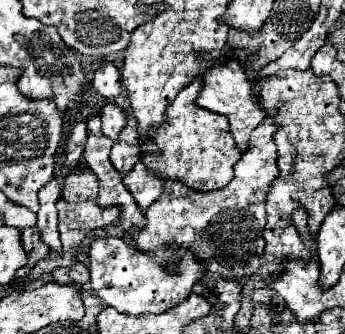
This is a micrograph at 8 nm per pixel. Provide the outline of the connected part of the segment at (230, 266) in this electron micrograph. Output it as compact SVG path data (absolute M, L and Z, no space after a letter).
M269 113L265 121L251 133L249 149L235 165L235 175L225 189L213 193L197 193L181 185L179 181L167 181L163 197L147 209L147 227L133 231L133 243L151 251L163 259L171 259L167 253L169 245L177 245L179 253L185 255L187 249L205 263L205 269L221 275L223 279L243 279L251 277L259 269L259 259L263 253L263 231L267 225L265 201L271 183L279 177L277 167L277 145L273 141L277 133L275 115Z

